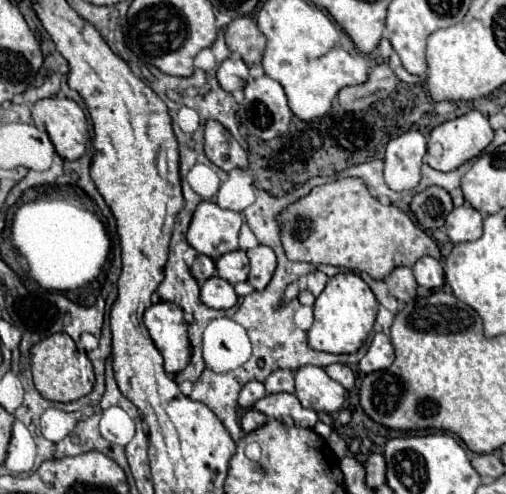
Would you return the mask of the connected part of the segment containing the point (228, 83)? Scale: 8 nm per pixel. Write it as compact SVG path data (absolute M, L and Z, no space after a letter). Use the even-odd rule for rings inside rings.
M230 56L220 64L216 78L226 92L242 90L248 82L248 66L240 56Z

